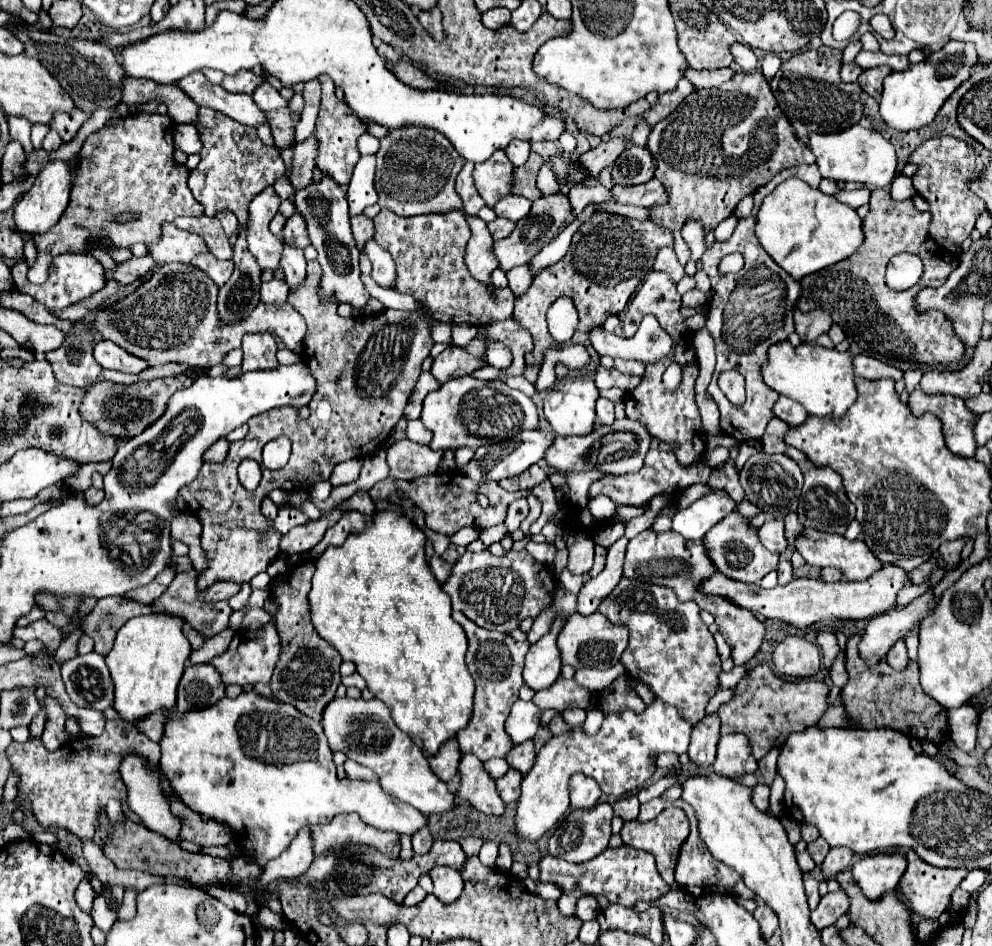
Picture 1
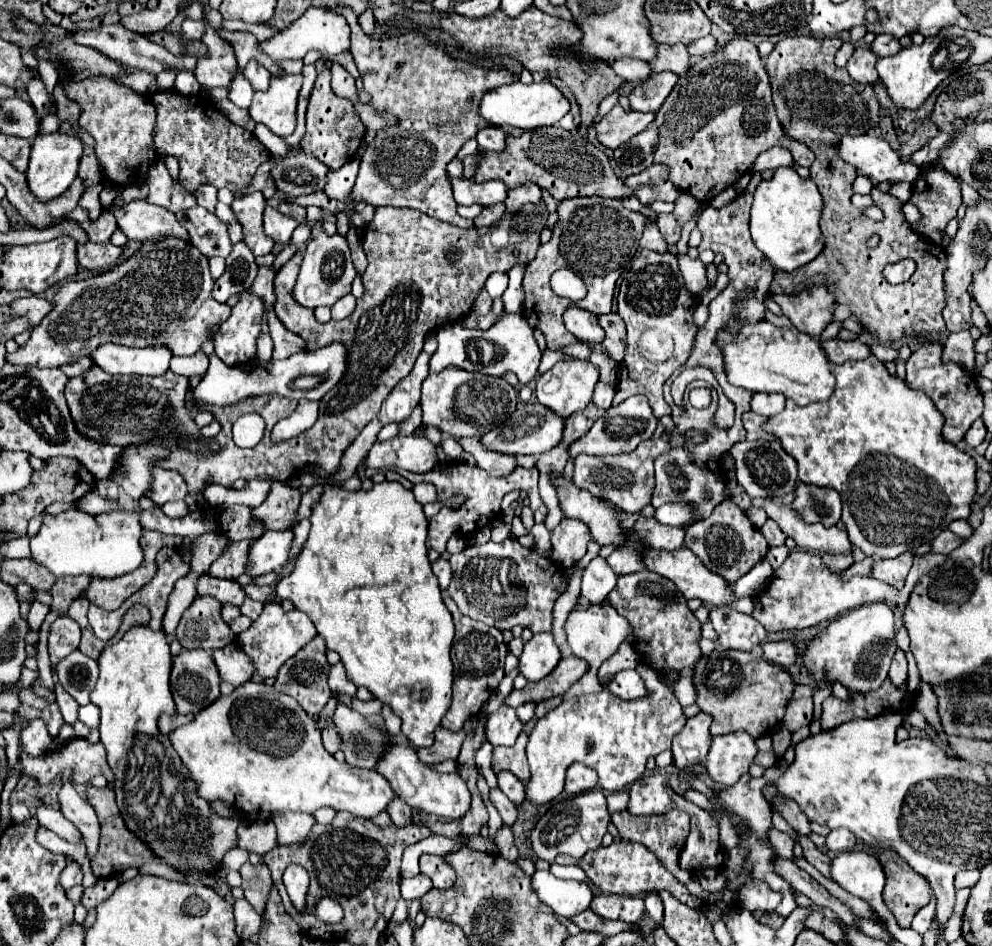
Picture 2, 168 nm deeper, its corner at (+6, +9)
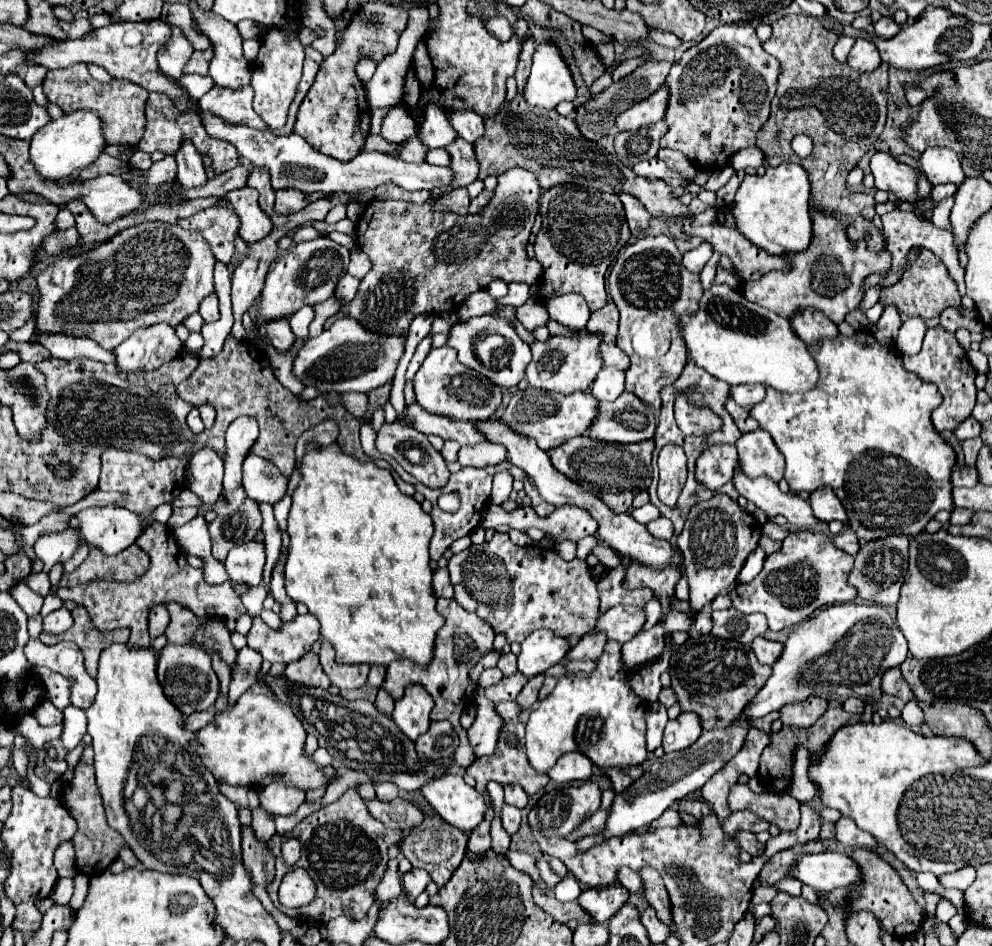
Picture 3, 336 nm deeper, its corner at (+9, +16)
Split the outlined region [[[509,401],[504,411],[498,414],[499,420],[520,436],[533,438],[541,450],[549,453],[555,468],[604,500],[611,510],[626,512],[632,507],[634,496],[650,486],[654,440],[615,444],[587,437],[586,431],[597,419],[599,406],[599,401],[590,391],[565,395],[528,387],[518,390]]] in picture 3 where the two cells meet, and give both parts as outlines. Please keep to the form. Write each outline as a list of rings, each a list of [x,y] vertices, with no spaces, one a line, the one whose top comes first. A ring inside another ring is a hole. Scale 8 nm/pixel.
[[[533,387],[518,390],[509,401],[504,411],[498,414],[499,420],[509,425],[520,436],[533,438],[535,444],[538,444],[539,448],[545,450],[546,453],[557,446],[562,446],[571,438],[586,434],[590,425],[597,419],[599,406],[599,401],[594,399],[590,391],[565,395]]]
[[[580,435],[549,451],[551,464],[563,475],[598,496],[607,507],[617,513],[632,507],[632,500],[638,492],[647,490],[652,481],[651,458],[655,449],[654,440],[629,444],[602,442]]]

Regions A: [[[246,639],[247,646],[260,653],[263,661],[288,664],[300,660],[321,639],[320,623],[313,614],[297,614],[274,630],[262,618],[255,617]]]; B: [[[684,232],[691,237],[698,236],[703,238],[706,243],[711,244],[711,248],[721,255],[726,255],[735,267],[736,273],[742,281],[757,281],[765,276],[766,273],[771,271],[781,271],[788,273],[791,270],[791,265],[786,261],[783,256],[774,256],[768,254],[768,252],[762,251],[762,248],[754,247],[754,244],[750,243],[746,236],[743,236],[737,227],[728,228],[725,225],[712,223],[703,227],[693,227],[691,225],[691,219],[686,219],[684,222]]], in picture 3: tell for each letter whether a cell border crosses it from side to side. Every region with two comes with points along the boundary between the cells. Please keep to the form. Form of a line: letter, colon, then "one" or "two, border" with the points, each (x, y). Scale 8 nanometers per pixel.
A: one
B: one

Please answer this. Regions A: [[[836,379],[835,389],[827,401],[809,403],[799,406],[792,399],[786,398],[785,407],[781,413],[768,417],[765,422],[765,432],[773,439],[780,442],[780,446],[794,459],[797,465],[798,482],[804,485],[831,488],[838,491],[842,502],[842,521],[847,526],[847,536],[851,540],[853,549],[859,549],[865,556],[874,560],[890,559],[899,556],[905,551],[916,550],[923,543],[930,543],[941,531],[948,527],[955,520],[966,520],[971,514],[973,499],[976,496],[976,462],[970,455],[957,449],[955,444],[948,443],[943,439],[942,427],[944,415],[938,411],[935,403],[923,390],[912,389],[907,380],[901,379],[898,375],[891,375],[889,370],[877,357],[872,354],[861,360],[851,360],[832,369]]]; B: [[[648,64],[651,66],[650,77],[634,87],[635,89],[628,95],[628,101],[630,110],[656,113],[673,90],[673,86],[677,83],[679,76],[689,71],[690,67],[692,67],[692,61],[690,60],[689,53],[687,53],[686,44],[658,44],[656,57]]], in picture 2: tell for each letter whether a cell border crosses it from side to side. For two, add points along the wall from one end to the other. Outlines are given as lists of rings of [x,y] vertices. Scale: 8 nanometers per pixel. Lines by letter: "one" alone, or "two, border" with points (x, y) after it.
A: one
B: two, border (651, 72), (672, 71), (678, 76)

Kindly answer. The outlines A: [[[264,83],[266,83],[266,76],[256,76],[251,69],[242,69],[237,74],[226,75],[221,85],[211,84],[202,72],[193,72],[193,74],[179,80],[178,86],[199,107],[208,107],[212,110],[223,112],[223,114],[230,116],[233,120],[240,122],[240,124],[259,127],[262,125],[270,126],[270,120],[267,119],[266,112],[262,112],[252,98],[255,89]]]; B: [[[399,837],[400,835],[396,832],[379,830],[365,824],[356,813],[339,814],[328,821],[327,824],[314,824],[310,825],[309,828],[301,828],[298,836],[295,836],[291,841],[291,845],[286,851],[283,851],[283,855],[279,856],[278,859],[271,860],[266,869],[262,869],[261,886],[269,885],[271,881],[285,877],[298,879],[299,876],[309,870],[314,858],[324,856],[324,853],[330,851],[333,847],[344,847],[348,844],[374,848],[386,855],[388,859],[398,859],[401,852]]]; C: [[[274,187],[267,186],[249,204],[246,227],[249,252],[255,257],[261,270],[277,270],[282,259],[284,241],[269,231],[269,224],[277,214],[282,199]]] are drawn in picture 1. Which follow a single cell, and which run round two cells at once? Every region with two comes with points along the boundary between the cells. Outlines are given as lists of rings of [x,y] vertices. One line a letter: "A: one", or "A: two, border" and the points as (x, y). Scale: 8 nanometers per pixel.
A: two, border (219, 85), (231, 92), (249, 93), (251, 95)
B: two, border (309, 828), (311, 848), (315, 857)
C: one

